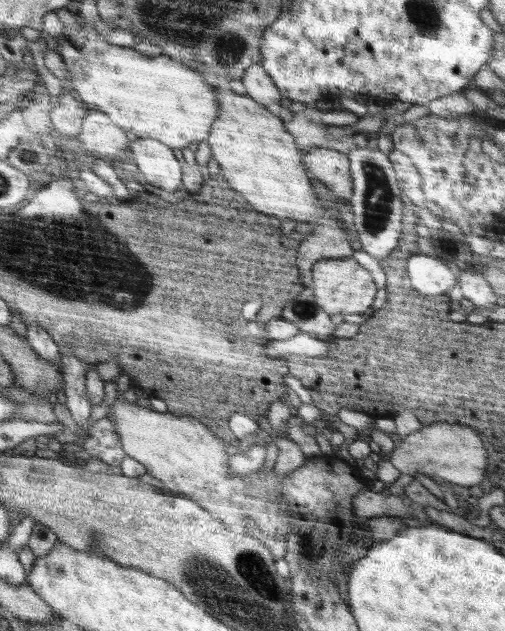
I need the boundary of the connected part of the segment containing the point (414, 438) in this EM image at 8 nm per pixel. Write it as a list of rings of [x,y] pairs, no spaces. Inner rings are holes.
[[[431,423],[404,436],[390,453],[389,460],[399,472],[411,477],[415,478],[418,472],[435,474],[452,486],[468,488],[481,484],[487,477],[485,468],[489,464],[489,446],[485,446],[485,438],[481,438],[473,426]]]

